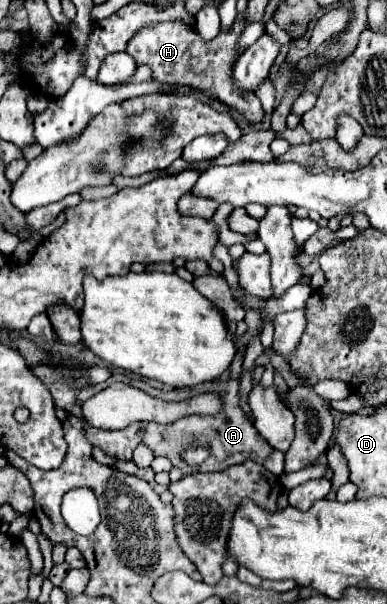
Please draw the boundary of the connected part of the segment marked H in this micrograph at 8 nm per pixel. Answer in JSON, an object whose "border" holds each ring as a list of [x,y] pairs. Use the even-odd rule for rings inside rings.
{"border":[[[236,19],[230,31],[220,33],[220,37],[212,39],[212,43],[204,43],[198,31],[192,27],[184,27],[184,23],[160,23],[156,27],[136,33],[128,43],[128,53],[136,59],[138,65],[148,65],[156,81],[210,89],[212,95],[218,95],[222,103],[230,105],[232,109],[242,113],[248,123],[256,125],[256,123],[262,123],[264,119],[264,111],[262,111],[258,97],[256,95],[242,97],[242,95],[236,95],[236,91],[232,91],[232,67],[236,61],[236,39],[240,37],[242,31],[244,31],[244,23]]]}

